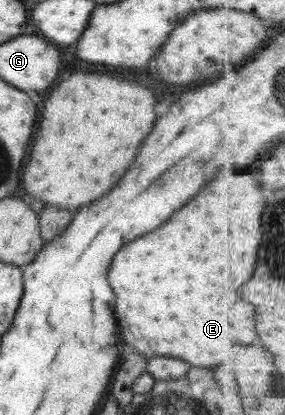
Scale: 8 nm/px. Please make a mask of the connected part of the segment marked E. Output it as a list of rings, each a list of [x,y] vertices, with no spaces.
[[[235,174],[235,176],[217,176],[213,178],[211,182],[207,182],[199,194],[195,198],[191,198],[185,206],[181,206],[177,212],[173,212],[165,224],[157,226],[153,232],[149,234],[143,234],[135,240],[131,240],[129,244],[125,244],[121,250],[115,252],[113,256],[113,262],[107,270],[107,280],[109,280],[109,286],[113,290],[113,312],[115,312],[115,318],[117,318],[117,326],[119,326],[119,334],[121,334],[121,340],[133,348],[137,354],[143,354],[145,358],[151,358],[151,356],[169,356],[169,358],[179,358],[179,360],[185,360],[187,364],[191,366],[199,366],[209,368],[209,366],[215,367],[215,364],[219,362],[225,362],[225,348],[231,348],[231,362],[233,362],[233,348],[239,346],[239,344],[257,344],[259,336],[257,336],[257,330],[255,330],[255,304],[247,302],[245,298],[241,298],[237,294],[237,290],[253,276],[255,272],[255,264],[257,264],[257,250],[259,250],[259,244],[263,240],[261,236],[261,214],[263,214],[263,208],[265,208],[265,194],[261,192],[261,186],[259,182],[251,176],[251,174]]]

